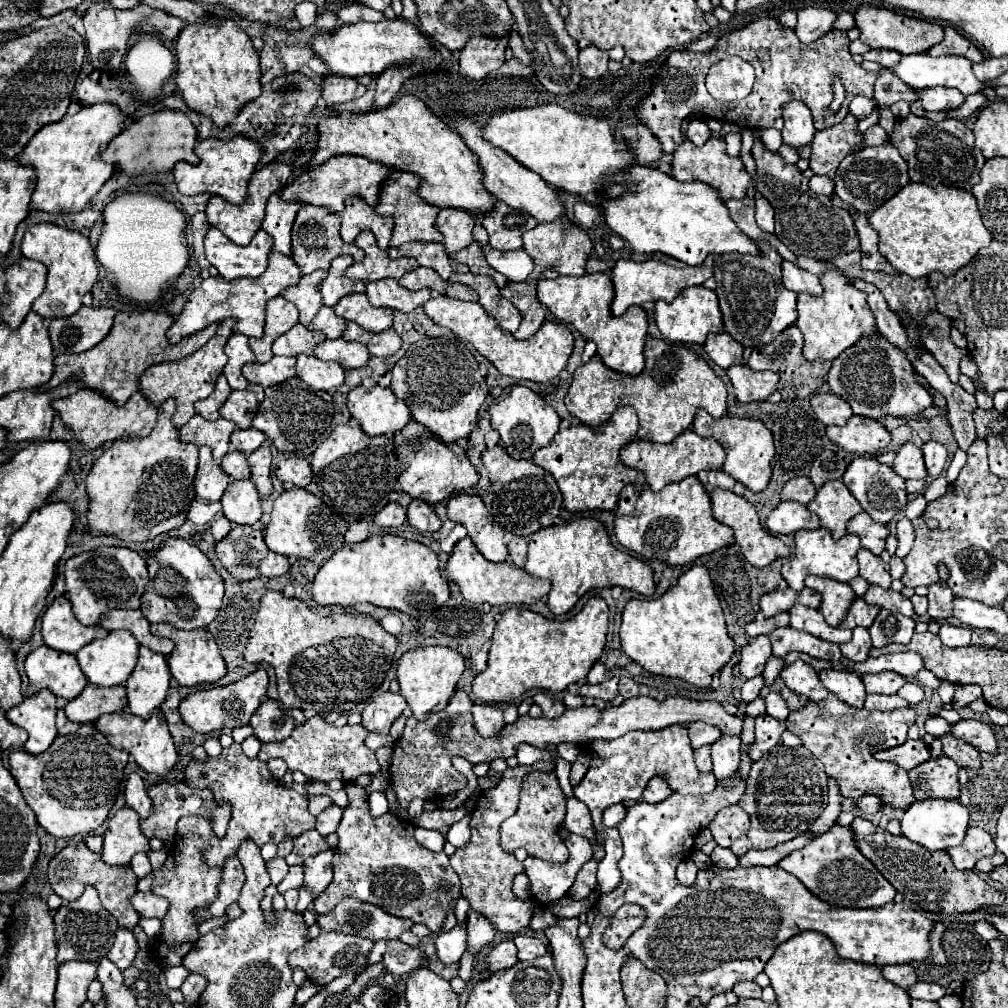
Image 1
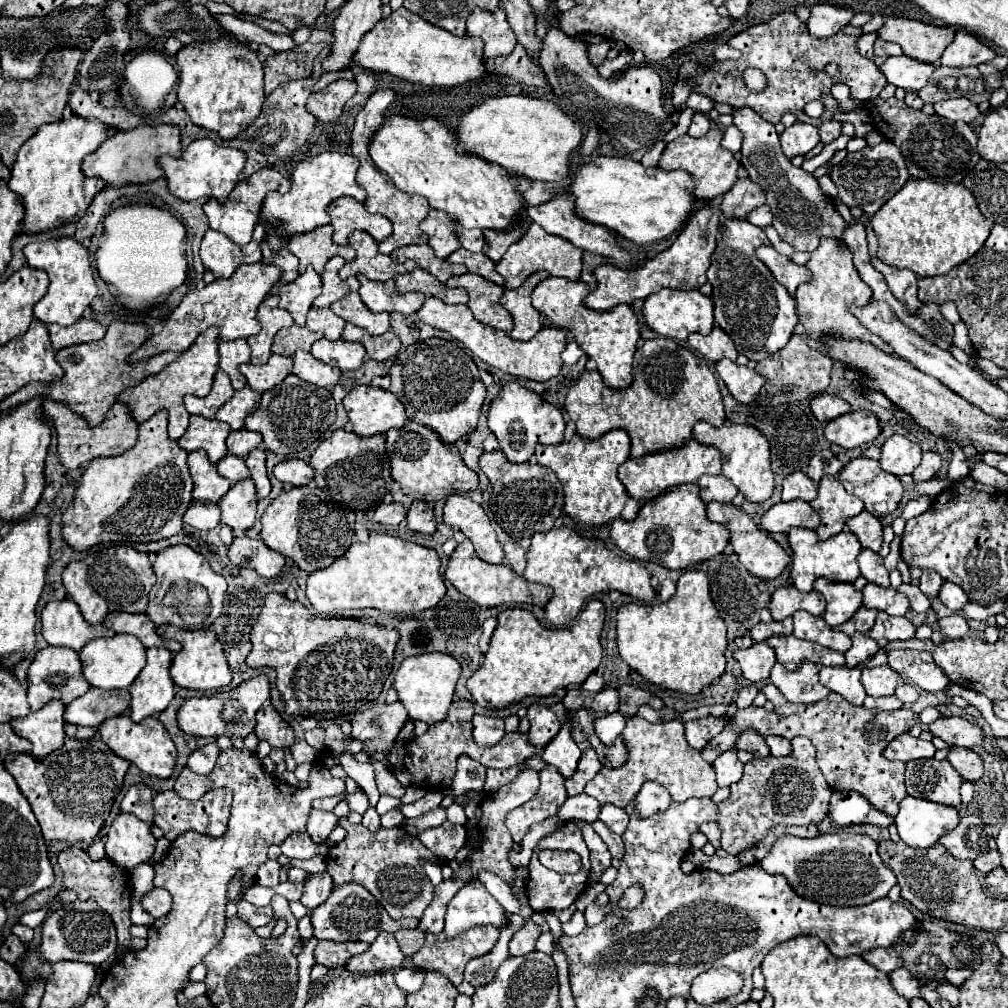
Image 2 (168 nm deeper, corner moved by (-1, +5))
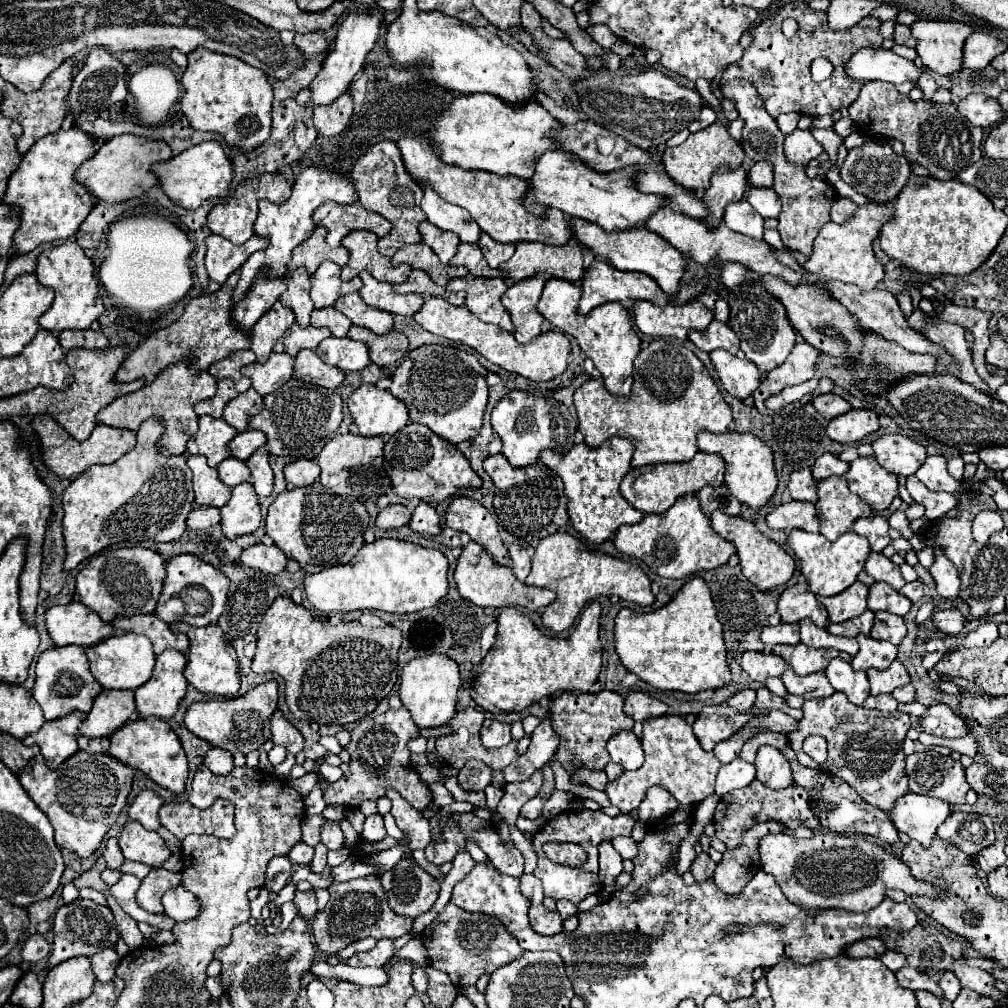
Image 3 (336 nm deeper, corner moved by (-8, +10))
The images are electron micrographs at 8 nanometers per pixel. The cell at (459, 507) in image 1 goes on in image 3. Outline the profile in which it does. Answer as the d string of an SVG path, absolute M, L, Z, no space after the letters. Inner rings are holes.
M456 497L446 509L446 525L454 531L464 531L472 541L482 545L498 565L508 565L508 549L502 545L494 517L478 501Z

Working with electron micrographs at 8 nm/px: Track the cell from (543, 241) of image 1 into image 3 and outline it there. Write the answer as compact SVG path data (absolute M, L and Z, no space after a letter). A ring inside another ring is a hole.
M570 239L566 245L544 245L544 243L518 243L516 253L500 265L510 283L520 283L536 273L548 273L550 277L578 283L584 275L582 251L576 239Z

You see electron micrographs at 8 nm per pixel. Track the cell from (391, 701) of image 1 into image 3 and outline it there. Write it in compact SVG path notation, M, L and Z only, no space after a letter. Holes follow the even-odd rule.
M400 707L396 711L380 713L372 719L360 721L352 729L352 739L346 745L350 753L350 769L344 773L336 783L324 787L324 801L328 805L340 805L348 809L360 809L362 801L378 801L386 795L388 789L394 789L406 799L414 809L422 811L420 807L428 807L432 803L432 793L426 783L420 781L416 769L410 765L410 749L408 741L418 737L418 727L414 725L410 713Z

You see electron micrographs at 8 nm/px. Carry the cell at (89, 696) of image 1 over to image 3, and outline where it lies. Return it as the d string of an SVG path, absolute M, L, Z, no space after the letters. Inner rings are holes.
M102 691L90 715L86 717L84 727L80 727L80 735L100 739L110 737L114 731L118 731L130 715L134 713L134 693L132 691Z

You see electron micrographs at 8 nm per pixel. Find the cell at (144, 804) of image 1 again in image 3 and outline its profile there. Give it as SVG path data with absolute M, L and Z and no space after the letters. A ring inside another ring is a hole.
M142 791L134 803L130 805L130 819L138 821L144 825L148 831L158 831L160 821L158 821L158 809L162 807L162 799L154 791Z

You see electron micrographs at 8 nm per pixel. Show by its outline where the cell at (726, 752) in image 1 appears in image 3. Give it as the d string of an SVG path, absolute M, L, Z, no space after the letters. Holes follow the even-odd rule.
M740 757L728 765L722 765L716 777L716 795L726 795L732 789L738 787L748 787L756 779L756 769L754 765L742 761Z

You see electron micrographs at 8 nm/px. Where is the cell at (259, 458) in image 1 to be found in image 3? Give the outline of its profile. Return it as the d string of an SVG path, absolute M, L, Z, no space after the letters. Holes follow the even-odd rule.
M260 447L248 461L246 461L250 473L252 473L252 485L254 485L254 491L260 499L268 497L272 493L272 483L274 483L274 477L272 477L272 469L270 469L270 463L268 463L268 451L264 447Z

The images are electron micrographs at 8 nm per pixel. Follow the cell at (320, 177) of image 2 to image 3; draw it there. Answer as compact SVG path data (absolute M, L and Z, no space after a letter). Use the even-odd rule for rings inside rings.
M306 167L294 187L292 187L292 197L282 203L282 205L276 205L276 203L270 203L270 201L260 201L260 213L258 213L258 219L254 223L254 233L258 237L268 237L270 239L270 245L268 249L264 251L266 259L262 265L256 263L246 263L242 269L240 269L240 281L236 285L236 293L234 293L234 303L240 303L246 293L250 291L252 287L252 281L254 281L254 269L256 271L262 271L262 267L266 269L264 275L266 277L282 277L288 273L288 263L290 263L290 253L296 245L300 245L300 241L304 241L304 237L308 237L308 233L312 233L312 229L316 227L314 221L312 221L312 211L316 207L320 207L322 203L326 201L334 201L334 203L340 203L340 205L350 205L356 201L356 191L354 191L354 185L350 181L348 175L342 175L342 173L336 173L336 171L330 171L330 169L320 169L320 167Z

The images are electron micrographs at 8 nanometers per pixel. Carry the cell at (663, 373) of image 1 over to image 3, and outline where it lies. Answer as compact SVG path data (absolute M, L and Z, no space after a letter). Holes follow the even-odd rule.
M670 339L652 341L638 353L638 369L644 373L642 381L634 381L626 397L608 393L602 379L588 379L574 393L578 431L584 435L588 447L600 447L610 437L624 437L634 445L632 467L684 463L696 455L696 435L700 431L718 435L728 431L732 411L708 375L708 369L690 349Z

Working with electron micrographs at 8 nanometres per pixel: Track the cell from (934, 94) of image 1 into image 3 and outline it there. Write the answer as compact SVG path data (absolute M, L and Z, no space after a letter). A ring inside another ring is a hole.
M972 95L958 103L958 111L978 127L992 127L1002 121L1004 111L998 103L998 99L984 97L984 95Z

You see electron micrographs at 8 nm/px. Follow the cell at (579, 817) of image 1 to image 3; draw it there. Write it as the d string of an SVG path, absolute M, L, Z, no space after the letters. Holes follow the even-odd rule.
M608 841L600 845L598 851L600 851L600 881L604 885L614 885L616 877L622 873L622 857Z

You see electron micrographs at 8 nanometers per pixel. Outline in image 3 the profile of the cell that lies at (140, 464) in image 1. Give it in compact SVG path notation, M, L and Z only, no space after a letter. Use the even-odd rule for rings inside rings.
M144 421L136 431L136 447L110 465L94 465L78 475L62 497L62 535L64 535L64 569L70 571L78 567L84 559L96 555L104 547L136 547L138 539L150 541L178 541L186 529L186 517L192 511L194 493L192 493L192 471L186 465L186 455L164 457L156 449L156 441L164 433L160 421Z

